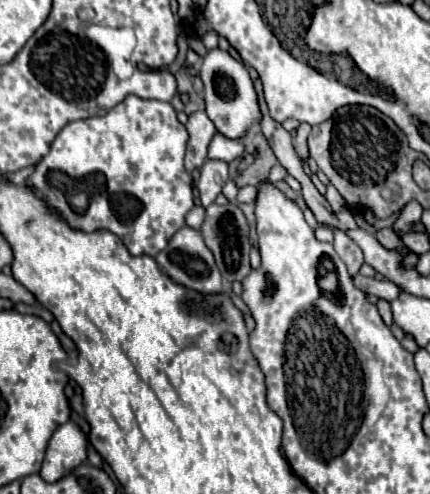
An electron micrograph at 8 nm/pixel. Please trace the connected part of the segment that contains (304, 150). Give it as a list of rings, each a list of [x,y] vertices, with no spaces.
[[[300,123],[298,127],[298,133],[294,137],[294,149],[298,153],[298,157],[305,161],[309,157],[308,145],[306,145],[306,139],[308,139],[308,133],[312,130],[312,127],[308,123]]]

